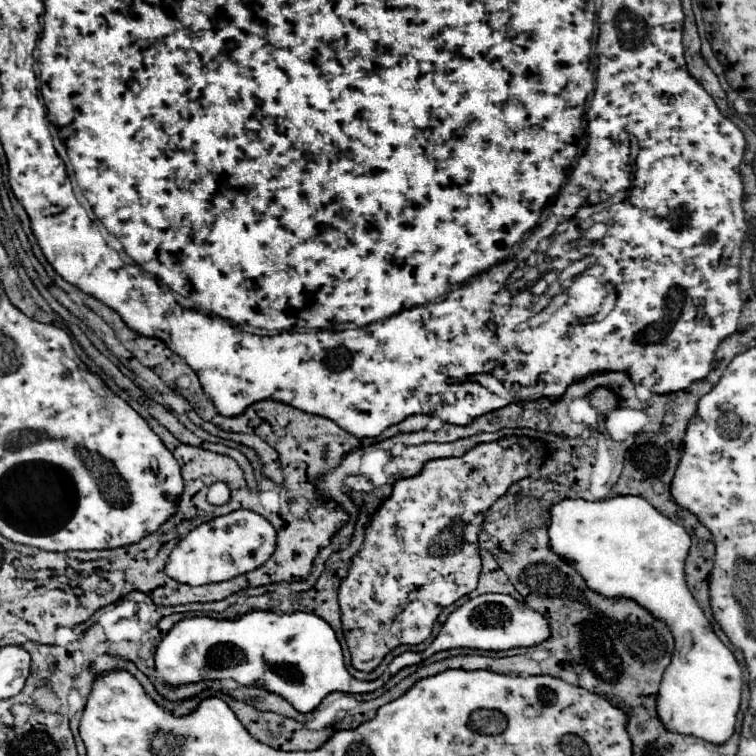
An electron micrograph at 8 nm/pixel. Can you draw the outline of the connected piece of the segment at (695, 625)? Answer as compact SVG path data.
M615 496L597 502L561 500L551 508L549 540L551 548L559 556L565 556L565 560L569 560L577 568L577 572L585 578L589 588L609 598L631 598L671 628L675 636L675 656L671 658L671 664L663 674L657 700L659 720L667 724L667 730L683 736L695 736L711 744L727 742L735 732L741 702L741 668L733 652L715 636L711 622L705 618L703 610L699 608L699 604L695 602L685 584L683 564L691 546L691 538L685 532L685 528L675 524L667 516L659 514L641 496Z

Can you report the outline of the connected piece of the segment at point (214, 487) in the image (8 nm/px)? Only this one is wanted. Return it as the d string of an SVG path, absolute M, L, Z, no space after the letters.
M215 482L211 484L211 490L209 490L209 502L213 506L223 506L231 500L231 490L227 488L227 484L223 482Z

